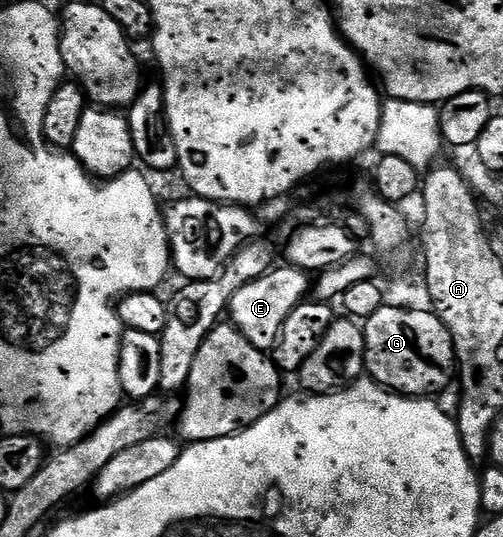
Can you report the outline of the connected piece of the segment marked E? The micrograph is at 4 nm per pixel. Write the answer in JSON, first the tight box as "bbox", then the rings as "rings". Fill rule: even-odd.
{"bbox":[227,265,311,353],"rings":[[[292,265],[281,266],[274,266],[273,270],[263,277],[243,285],[243,289],[239,289],[235,297],[231,297],[227,312],[233,326],[240,329],[243,337],[247,337],[247,341],[251,341],[255,349],[266,353],[272,352],[283,329],[283,321],[287,321],[291,309],[295,309],[295,305],[306,302],[308,295],[305,294],[308,291],[310,294],[311,291],[311,279],[306,272]]]}

